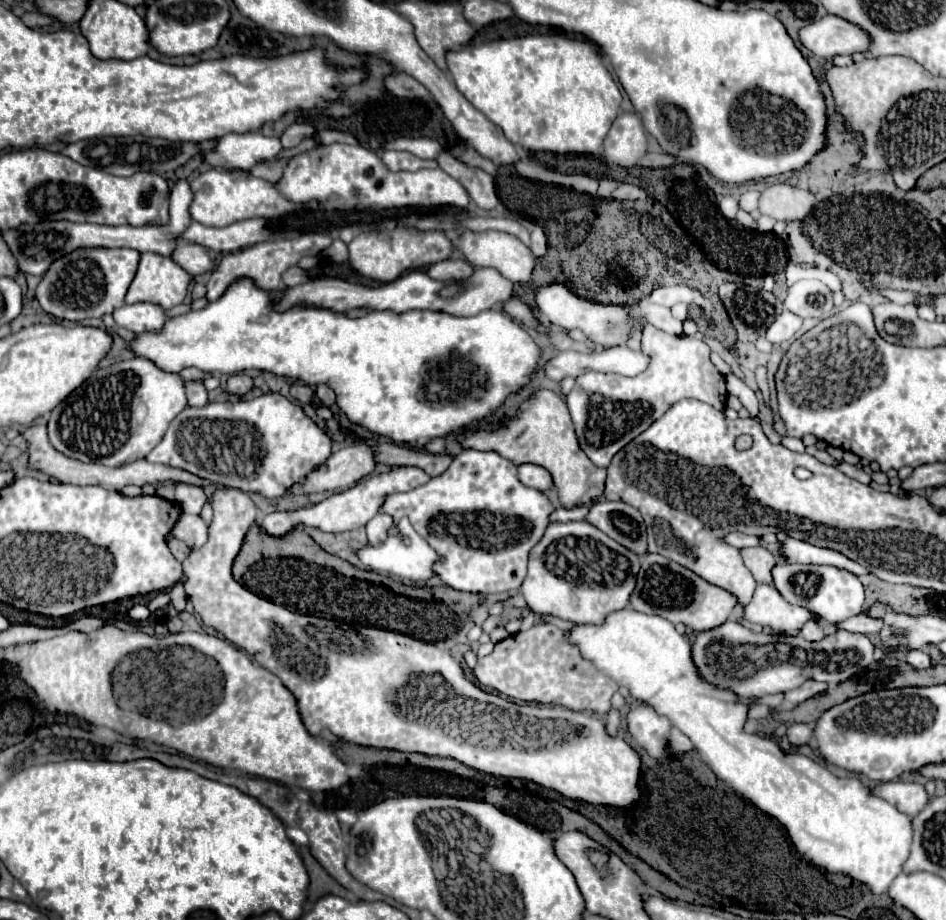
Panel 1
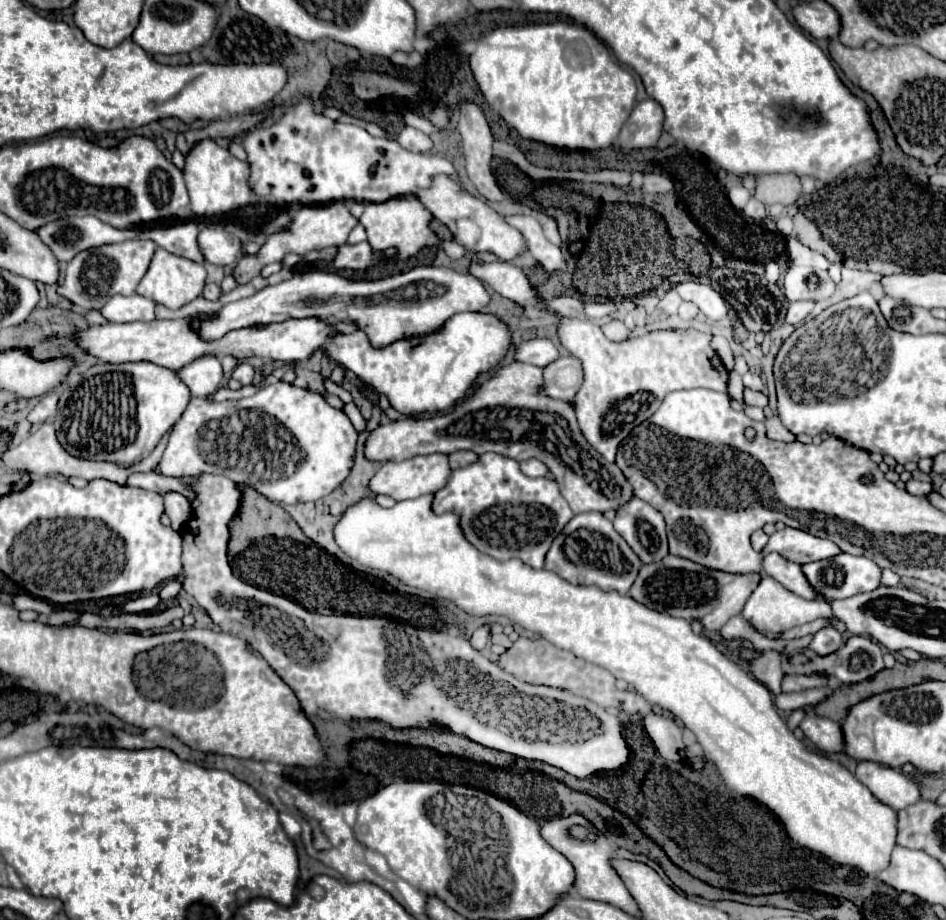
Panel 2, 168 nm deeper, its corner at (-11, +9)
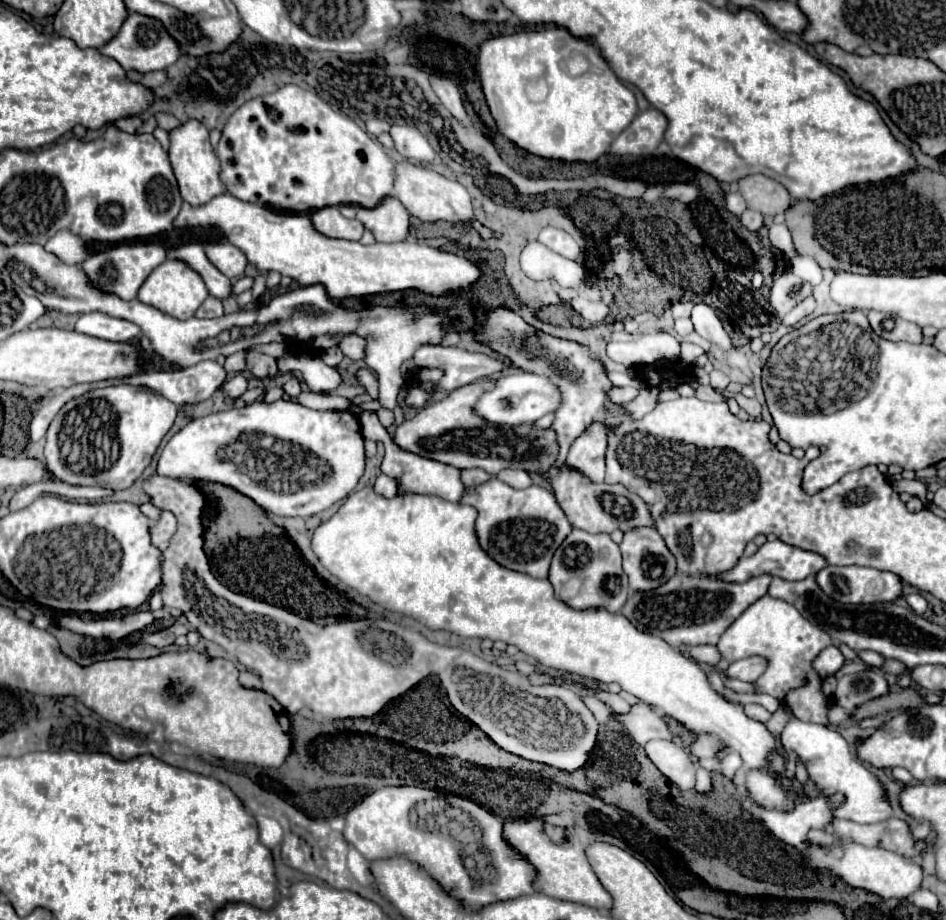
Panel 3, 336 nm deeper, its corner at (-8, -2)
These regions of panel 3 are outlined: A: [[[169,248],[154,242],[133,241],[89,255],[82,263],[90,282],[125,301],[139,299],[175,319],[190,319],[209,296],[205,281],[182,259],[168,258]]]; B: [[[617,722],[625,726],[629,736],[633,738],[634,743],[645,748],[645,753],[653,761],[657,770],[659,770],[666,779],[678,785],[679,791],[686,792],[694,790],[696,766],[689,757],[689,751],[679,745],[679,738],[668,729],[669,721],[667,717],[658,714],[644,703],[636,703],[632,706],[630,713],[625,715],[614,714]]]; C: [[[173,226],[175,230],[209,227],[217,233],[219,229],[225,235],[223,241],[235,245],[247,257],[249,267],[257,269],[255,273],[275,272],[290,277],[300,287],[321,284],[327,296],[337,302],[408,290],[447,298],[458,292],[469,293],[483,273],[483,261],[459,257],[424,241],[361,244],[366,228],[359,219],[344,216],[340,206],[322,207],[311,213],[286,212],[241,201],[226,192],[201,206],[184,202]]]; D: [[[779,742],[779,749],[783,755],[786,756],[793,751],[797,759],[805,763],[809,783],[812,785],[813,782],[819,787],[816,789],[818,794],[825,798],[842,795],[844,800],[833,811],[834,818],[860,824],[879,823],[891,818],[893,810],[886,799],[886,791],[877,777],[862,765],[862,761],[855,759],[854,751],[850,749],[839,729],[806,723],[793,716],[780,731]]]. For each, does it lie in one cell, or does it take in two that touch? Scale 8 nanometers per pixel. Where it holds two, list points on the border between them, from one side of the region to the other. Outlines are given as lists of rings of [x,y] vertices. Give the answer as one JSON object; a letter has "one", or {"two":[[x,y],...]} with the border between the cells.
{"A":{"two":[[167,258],[142,282],[137,291],[137,297]]},"B":{"two":[[678,745],[667,739],[652,739],[643,746]]},"C":{"two":[[310,213],[312,224],[323,234],[330,237],[359,241]]},"D":"one"}

